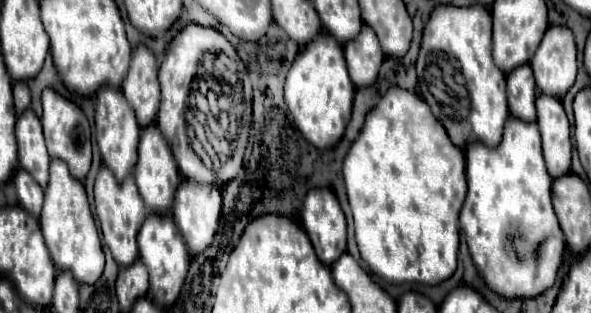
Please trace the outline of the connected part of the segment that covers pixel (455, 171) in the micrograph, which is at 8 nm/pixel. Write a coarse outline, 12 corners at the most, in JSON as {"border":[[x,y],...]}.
{"border":[[397,85],[343,159],[361,259],[453,275],[463,151]]}

